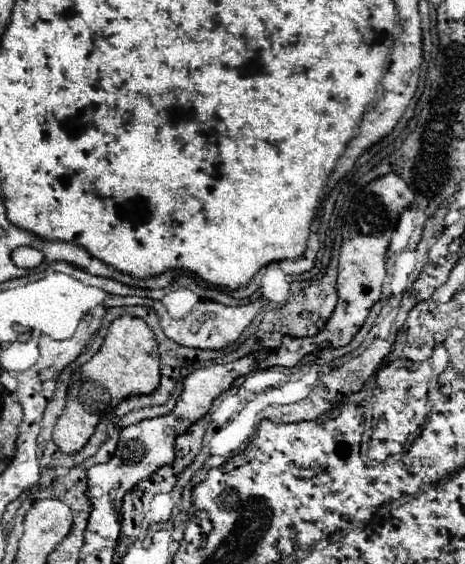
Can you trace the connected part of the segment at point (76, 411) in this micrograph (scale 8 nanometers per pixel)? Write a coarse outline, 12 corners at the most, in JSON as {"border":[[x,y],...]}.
{"border":[[140,317],[110,323],[72,375],[54,443],[78,453],[108,411],[154,393],[160,365]]}

